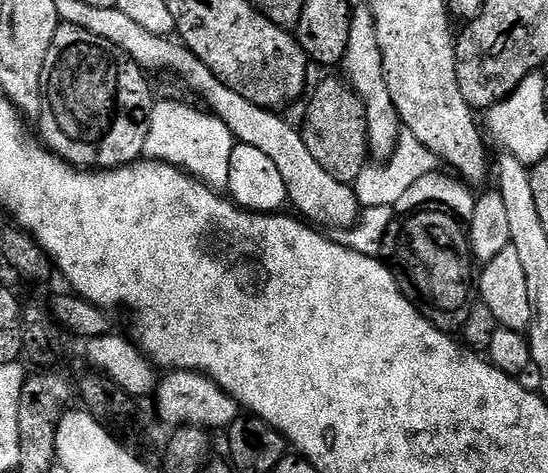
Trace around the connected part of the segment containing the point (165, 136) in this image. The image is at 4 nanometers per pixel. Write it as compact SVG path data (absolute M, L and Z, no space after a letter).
M159 99L152 110L144 153L151 160L171 164L215 190L229 189L228 166L232 166L234 136L219 116L189 108L178 100Z

